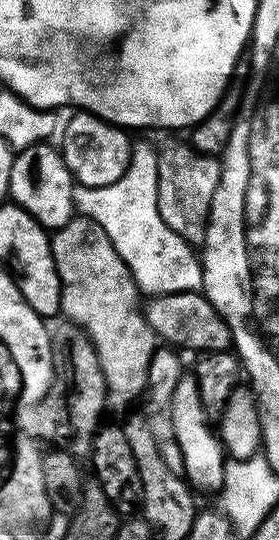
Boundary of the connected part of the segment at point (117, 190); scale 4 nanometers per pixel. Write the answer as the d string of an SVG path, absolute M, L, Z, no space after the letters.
M137 140L131 149L129 166L118 182L104 188L74 187L75 210L105 229L141 292L155 296L199 290L203 279L199 256L187 240L164 223L158 211L157 150L148 142Z

